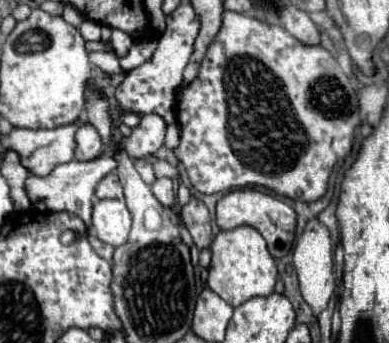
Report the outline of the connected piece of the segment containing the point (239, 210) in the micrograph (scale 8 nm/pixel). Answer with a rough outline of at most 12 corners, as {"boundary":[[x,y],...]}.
{"boundary":[[259,190],[217,202],[217,226],[253,226],[273,258],[295,240],[291,206]]}

